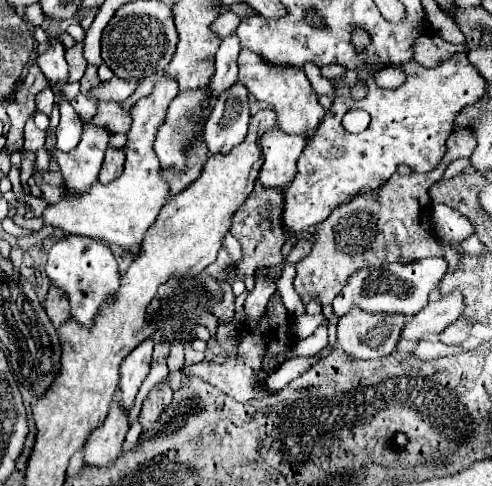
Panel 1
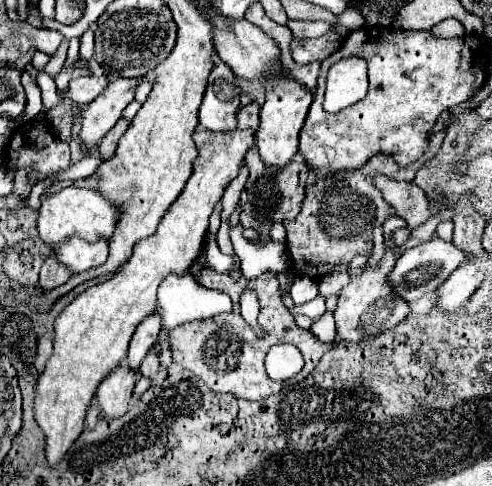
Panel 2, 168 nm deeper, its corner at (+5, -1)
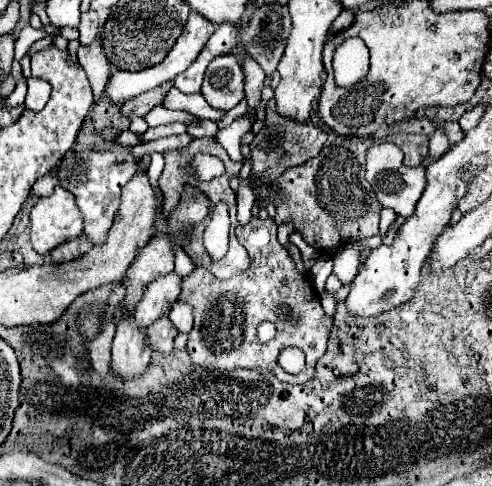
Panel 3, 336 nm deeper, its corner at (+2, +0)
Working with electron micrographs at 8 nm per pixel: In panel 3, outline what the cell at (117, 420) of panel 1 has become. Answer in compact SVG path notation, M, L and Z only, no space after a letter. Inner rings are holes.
M130 316L120 320L114 342L112 342L112 362L110 368L118 378L138 378L146 372L150 364L152 350L144 346L146 334L136 328Z

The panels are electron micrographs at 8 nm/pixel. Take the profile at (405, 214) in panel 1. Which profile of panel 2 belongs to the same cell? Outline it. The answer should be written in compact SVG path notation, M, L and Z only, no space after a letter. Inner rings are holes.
M445 131L433 133L429 137L427 151L415 163L407 167L399 167L391 155L377 153L359 169L331 173L331 177L323 177L307 185L305 205L299 217L283 223L287 229L287 249L289 249L293 267L301 267L303 273L307 273L313 279L335 273L335 271L347 271L355 255L361 255L373 247L375 225L381 227L383 221L393 215L393 209L387 207L383 197L379 197L379 191L375 189L375 185L371 185L371 173L381 171L381 173L387 173L389 177L395 177L397 181L413 181L419 165L423 165L427 159L431 159L439 151L443 137L445 137Z

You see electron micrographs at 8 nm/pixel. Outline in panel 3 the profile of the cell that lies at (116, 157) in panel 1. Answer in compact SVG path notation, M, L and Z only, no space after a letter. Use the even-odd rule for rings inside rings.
M166 82L166 84L158 86L156 90L150 90L150 92L146 92L146 94L142 94L142 96L136 96L136 98L128 100L128 102L120 108L122 116L126 116L126 118L130 118L130 120L134 120L134 118L144 118L154 106L162 104L162 100L164 100L164 96L166 96L166 92L168 92L170 86L172 86L172 84Z

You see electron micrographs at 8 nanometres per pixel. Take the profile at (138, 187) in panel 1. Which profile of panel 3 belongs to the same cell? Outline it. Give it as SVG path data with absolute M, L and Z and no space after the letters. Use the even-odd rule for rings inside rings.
M56 186L54 192L46 198L40 198L30 212L30 240L32 240L34 250L38 254L48 254L50 250L64 244L66 240L80 236L82 234L82 222L84 222L82 212L78 212L78 208L76 208L74 194L62 186Z

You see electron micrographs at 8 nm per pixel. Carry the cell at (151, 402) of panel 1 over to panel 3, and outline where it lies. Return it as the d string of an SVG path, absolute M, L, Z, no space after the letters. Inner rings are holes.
M162 316L150 326L150 332L146 332L146 346L152 348L152 352L158 354L170 354L172 352L172 342L176 338L176 330L172 328L168 316Z

